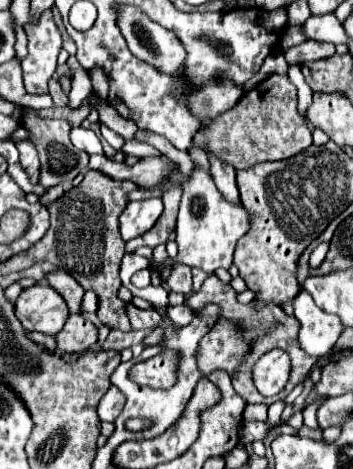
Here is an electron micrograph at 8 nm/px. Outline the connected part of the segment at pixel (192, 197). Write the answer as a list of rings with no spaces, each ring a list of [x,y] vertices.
[[[194,169],[190,179],[186,179],[178,171],[178,175],[170,179],[166,185],[172,185],[172,183],[180,183],[184,187],[180,213],[178,213],[178,225],[176,225],[176,243],[180,251],[174,257],[174,261],[184,263],[188,267],[198,267],[206,273],[214,273],[220,267],[230,269],[236,241],[248,231],[250,215],[246,213],[246,209],[240,205],[228,203],[216,189],[212,177],[206,175],[204,171]]]

